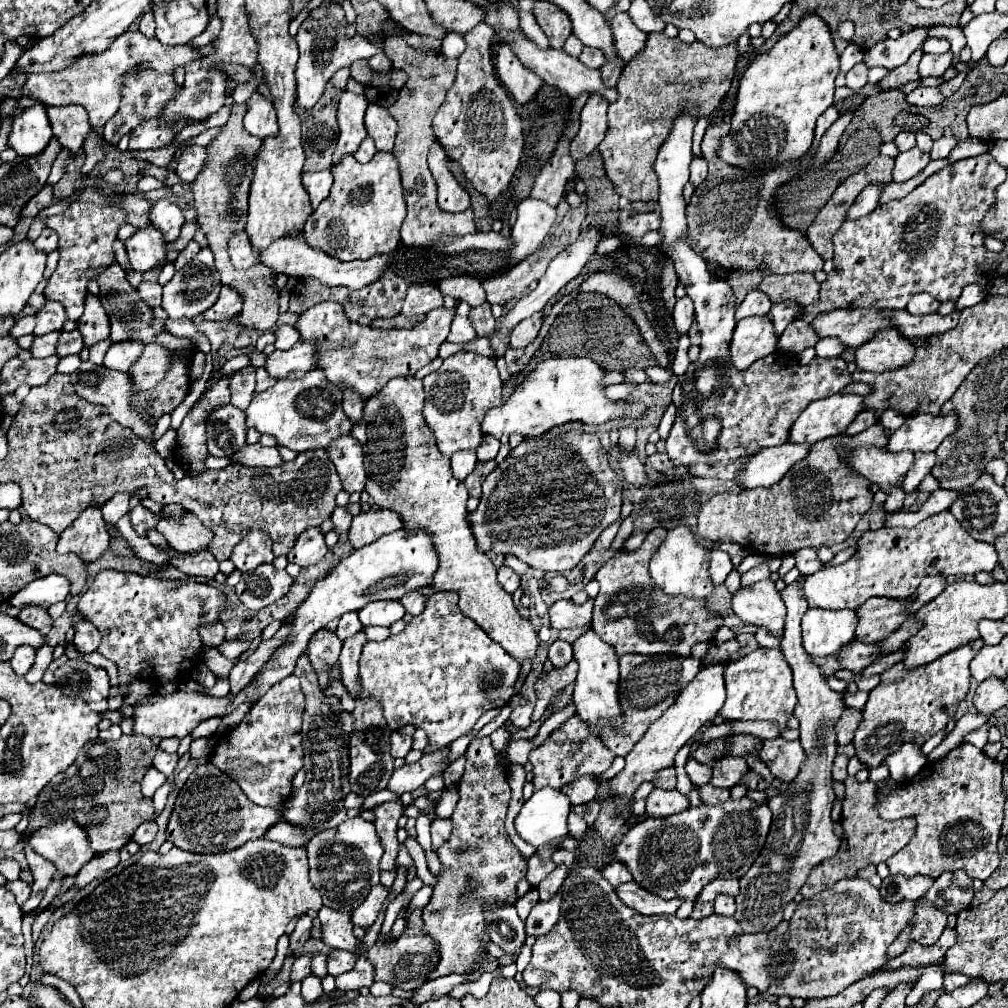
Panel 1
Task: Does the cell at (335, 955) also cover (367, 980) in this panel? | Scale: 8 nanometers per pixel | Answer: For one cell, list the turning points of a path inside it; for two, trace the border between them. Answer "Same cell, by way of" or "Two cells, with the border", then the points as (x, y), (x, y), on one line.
Two cells, with the border (335, 977), (345, 974), (346, 972), (350, 972), (350, 970), (353, 970), (354, 966), (357, 964), (357, 959), (359, 958), (359, 956)

